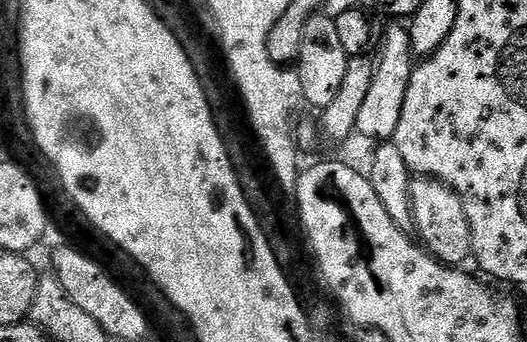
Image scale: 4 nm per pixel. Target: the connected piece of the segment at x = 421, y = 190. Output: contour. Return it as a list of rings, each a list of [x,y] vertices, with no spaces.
[[[423,176],[413,181],[412,220],[415,233],[420,233],[419,241],[437,262],[460,268],[465,265],[464,261],[472,258],[472,237],[470,224],[466,220],[466,208],[455,190],[451,190],[444,183]]]

